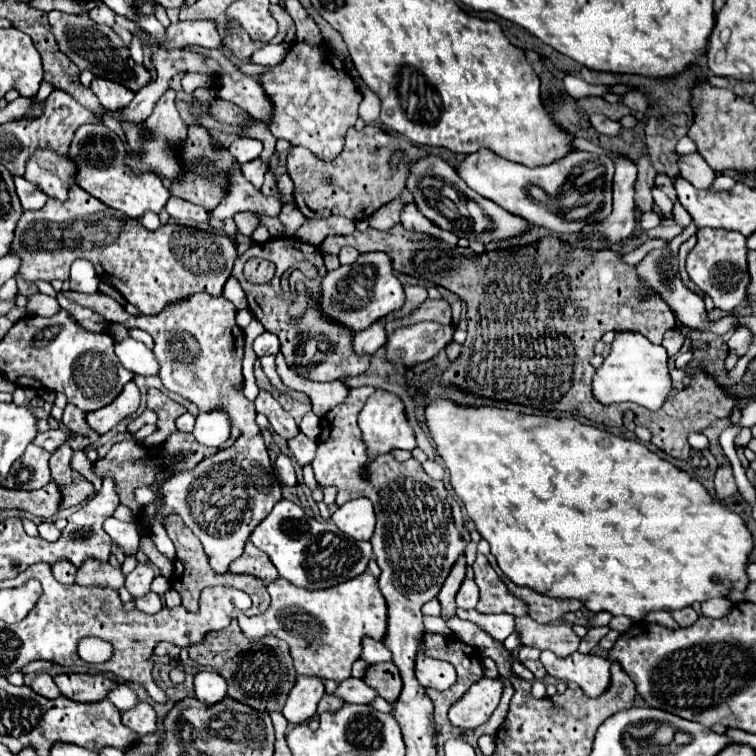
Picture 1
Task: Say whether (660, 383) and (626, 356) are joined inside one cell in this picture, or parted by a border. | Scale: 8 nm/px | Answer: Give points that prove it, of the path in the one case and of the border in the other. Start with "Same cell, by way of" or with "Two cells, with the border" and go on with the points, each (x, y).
Same cell, by way of (643, 374)

